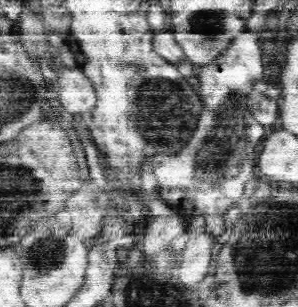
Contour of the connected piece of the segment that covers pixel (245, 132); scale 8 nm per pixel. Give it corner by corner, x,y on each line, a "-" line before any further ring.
243,32
213,63
202,65
203,70
196,73
201,84
198,92
204,102
199,130
179,156
169,160
158,158
153,163
161,196
171,206
205,212
229,210
244,194
251,176
256,175
253,174
253,170
256,172
254,149
265,136
265,127
252,117
245,100
254,83
263,78
265,68
261,56
261,34

